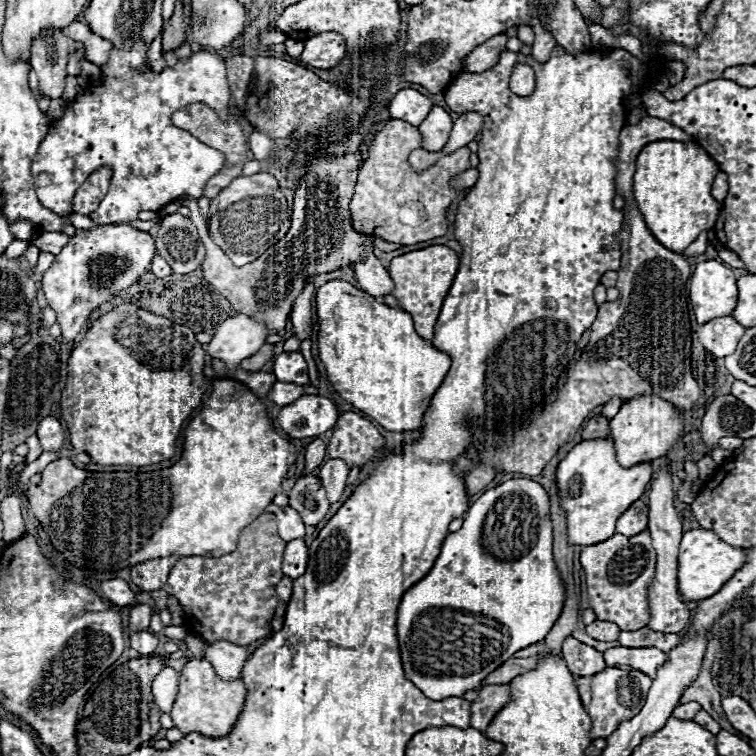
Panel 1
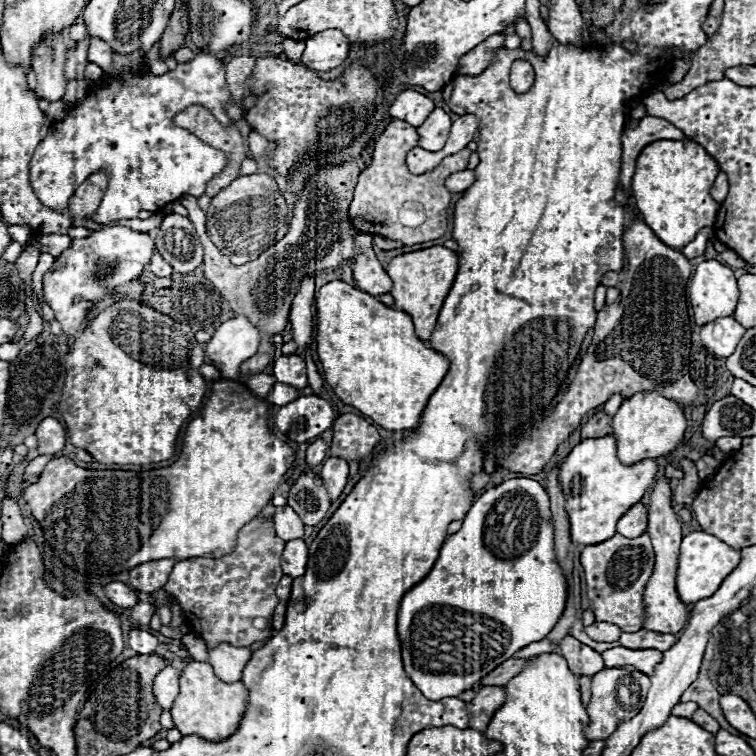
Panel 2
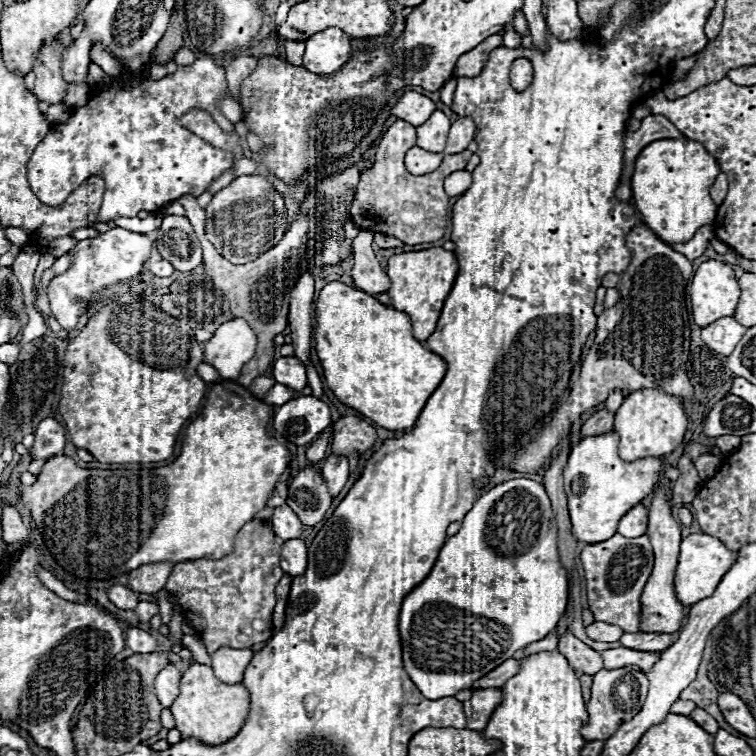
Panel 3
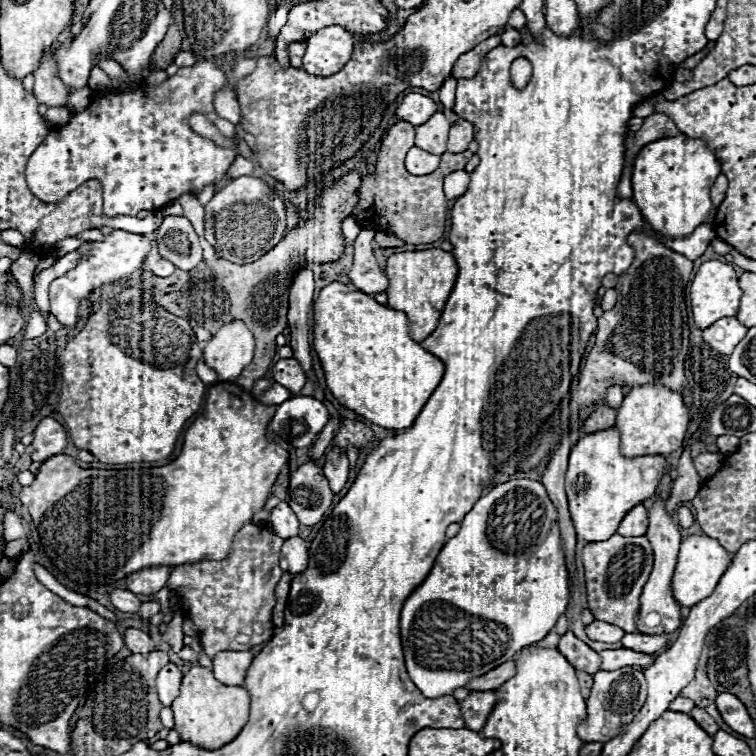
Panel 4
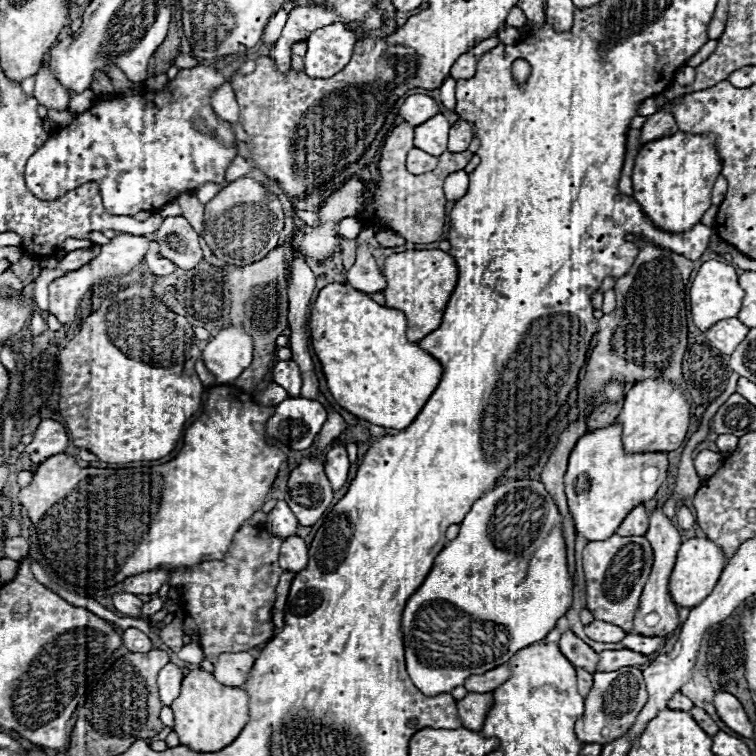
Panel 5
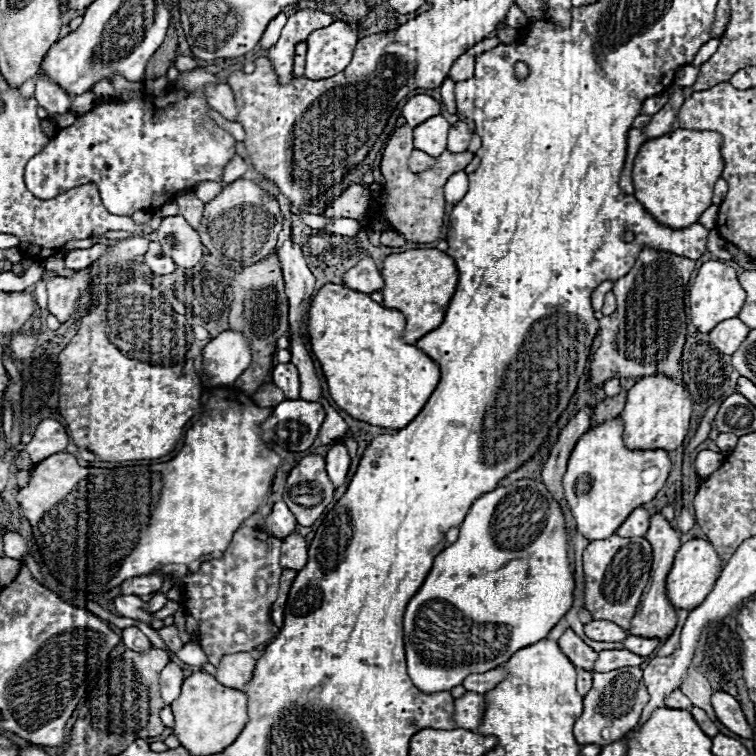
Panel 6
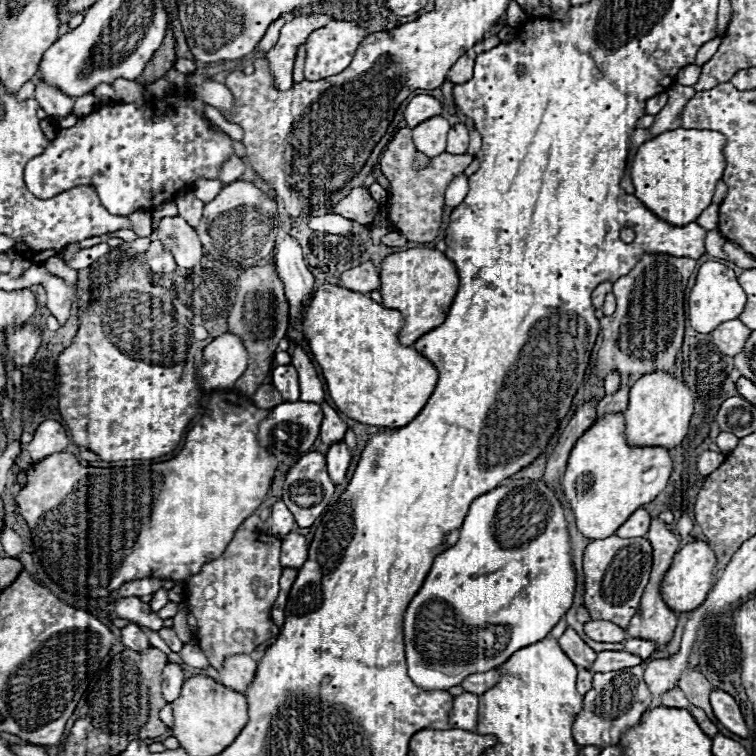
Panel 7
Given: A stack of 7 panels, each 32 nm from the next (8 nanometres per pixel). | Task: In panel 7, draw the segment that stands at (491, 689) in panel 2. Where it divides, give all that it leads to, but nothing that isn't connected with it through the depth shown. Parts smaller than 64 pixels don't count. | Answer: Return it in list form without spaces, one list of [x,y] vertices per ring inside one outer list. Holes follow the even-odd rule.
[[[460,694],[454,698],[452,702],[452,710],[450,710],[450,726],[452,728],[462,728],[462,730],[476,730],[476,712],[478,712],[478,696],[476,694]]]

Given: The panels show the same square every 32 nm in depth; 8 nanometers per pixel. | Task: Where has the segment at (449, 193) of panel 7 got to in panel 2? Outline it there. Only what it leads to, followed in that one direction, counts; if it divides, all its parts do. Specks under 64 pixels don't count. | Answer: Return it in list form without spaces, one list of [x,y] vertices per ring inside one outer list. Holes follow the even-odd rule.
[[[472,170],[456,172],[456,174],[450,174],[446,178],[446,188],[450,194],[460,194],[460,192],[468,190],[472,184],[474,184],[474,172]]]

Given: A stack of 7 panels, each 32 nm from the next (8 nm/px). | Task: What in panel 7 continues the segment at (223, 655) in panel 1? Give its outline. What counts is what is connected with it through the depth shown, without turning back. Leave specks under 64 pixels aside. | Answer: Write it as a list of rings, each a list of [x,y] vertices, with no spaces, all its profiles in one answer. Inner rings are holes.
[[[248,654],[230,656],[224,660],[224,668],[220,670],[220,680],[226,688],[246,694],[246,688],[256,676],[256,668],[258,668],[258,662],[252,660]]]

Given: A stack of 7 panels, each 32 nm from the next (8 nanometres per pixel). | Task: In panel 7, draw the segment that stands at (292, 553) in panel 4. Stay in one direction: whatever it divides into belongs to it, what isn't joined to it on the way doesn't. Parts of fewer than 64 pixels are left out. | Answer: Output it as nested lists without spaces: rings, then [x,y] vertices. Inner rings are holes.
[[[290,532],[282,538],[280,562],[284,568],[300,568],[308,558],[308,546],[302,534]]]

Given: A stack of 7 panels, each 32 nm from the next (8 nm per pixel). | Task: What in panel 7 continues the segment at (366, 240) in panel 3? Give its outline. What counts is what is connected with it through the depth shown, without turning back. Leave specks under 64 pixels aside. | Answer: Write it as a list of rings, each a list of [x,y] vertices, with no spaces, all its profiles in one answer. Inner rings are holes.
[[[364,262],[356,268],[346,270],[340,276],[340,286],[352,290],[352,292],[360,292],[360,294],[370,294],[372,290],[380,288],[380,278],[378,278],[378,270],[372,266],[372,262]]]

